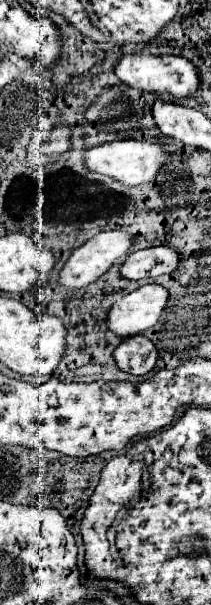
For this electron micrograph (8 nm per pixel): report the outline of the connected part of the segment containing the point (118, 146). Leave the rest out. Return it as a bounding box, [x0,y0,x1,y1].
[84,140,168,186]

